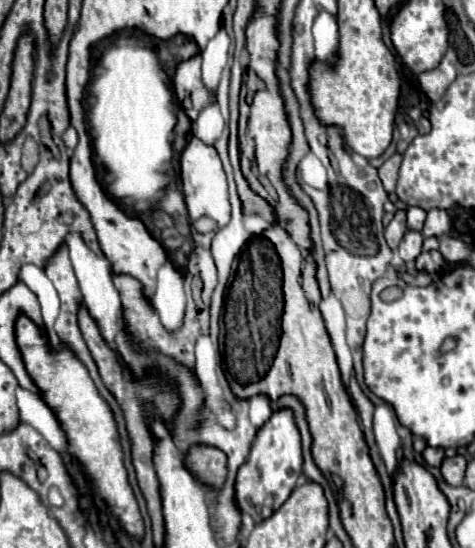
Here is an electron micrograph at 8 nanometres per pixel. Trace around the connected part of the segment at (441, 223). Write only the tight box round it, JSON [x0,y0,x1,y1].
[423,209,451,237]

